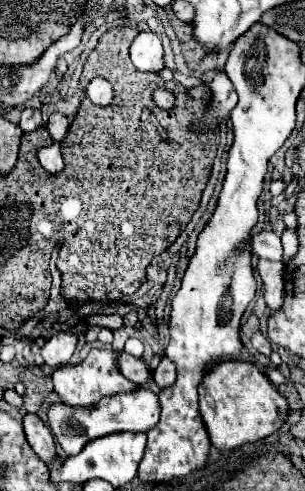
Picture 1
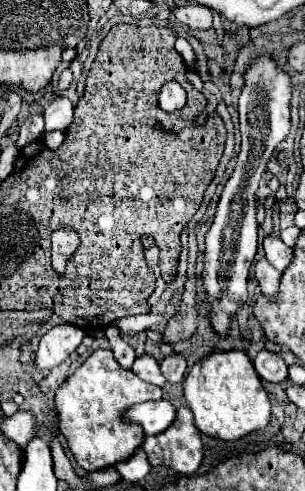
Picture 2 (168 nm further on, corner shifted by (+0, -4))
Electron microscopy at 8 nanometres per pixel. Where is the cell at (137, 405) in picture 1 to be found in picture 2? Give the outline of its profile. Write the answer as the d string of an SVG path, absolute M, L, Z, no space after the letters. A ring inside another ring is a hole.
M149 401L149 403L139 403L133 409L125 411L125 421L137 421L143 429L145 435L157 435L165 431L177 417L177 409L171 405L171 401Z

